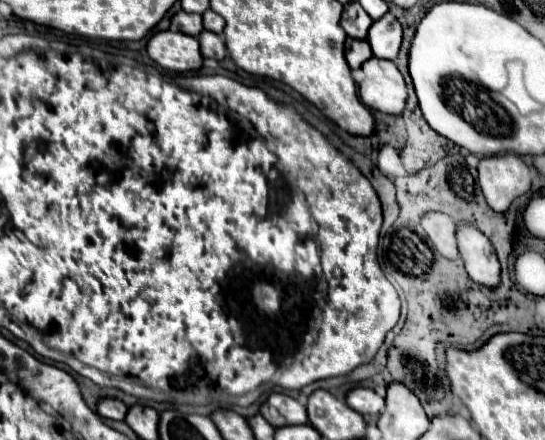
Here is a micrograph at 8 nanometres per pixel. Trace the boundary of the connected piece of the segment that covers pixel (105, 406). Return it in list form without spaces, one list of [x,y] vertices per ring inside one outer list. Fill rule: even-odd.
[[[102,400],[102,402],[98,402],[98,412],[104,418],[110,418],[110,420],[124,420],[126,410],[128,408],[120,400]]]

